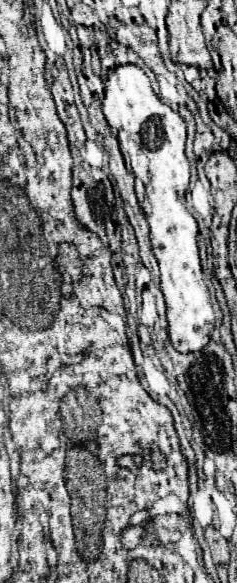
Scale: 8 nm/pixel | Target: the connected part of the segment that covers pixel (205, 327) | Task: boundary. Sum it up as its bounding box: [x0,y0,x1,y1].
[103,64,215,352]

